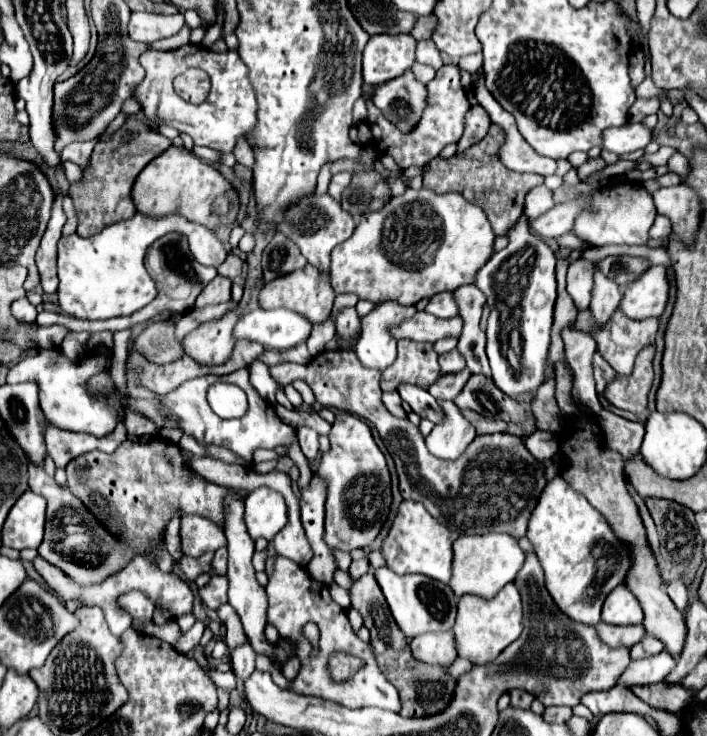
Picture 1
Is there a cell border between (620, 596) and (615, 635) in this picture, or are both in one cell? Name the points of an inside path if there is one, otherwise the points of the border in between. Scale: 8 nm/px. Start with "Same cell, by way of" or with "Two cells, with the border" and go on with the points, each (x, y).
Two cells, with the border (601, 621), (616, 626), (631, 626), (641, 624)

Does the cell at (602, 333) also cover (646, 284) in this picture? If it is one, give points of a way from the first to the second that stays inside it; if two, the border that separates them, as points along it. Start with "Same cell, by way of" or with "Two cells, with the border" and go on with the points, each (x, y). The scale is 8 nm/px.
Two cells, with the border (619, 305), (621, 305), (623, 313), (626, 313), (626, 316), (628, 318), (633, 318), (634, 320), (643, 320), (644, 318), (658, 317)

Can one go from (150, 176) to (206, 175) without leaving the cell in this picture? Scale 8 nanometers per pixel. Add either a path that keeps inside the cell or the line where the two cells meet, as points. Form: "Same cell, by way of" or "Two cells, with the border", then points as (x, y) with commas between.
Same cell, by way of (206, 176)

